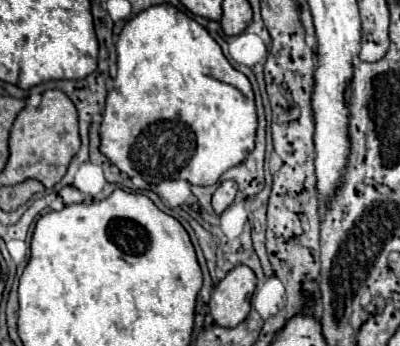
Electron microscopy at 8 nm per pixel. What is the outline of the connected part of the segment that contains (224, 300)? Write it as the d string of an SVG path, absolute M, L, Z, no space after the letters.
M247 265L233 267L223 281L213 289L209 311L217 325L237 327L251 309L251 295L255 291L257 277Z

